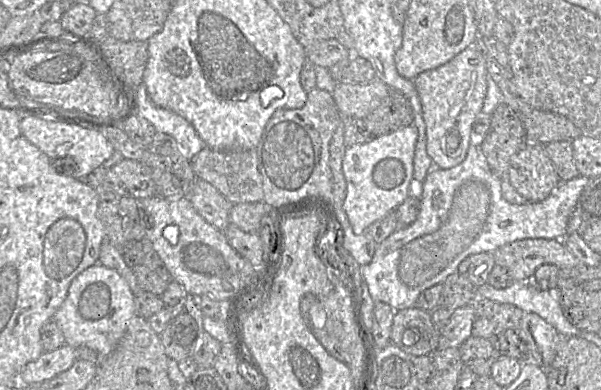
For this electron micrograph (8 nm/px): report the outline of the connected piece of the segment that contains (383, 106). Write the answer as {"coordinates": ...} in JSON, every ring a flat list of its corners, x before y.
{"coordinates":[[389,89,380,105,363,118,371,137,390,134,413,122,413,110,409,100,396,89]]}

